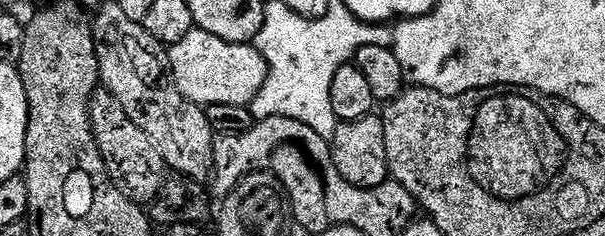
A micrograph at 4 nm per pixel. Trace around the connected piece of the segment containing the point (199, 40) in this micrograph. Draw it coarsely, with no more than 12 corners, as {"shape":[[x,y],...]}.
{"shape":[[198,27],[170,46],[194,105],[250,106],[267,79],[254,44]]}

